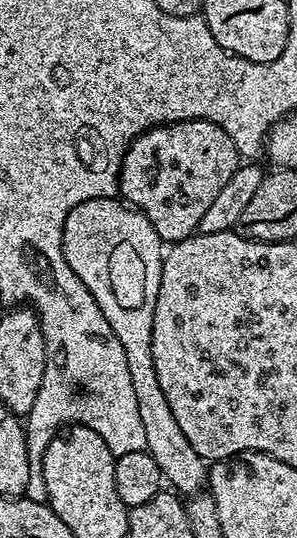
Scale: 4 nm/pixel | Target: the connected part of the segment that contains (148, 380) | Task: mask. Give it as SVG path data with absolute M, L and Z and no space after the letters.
M121 198L89 199L64 221L62 234L62 252L76 277L84 281L84 285L92 293L96 305L100 305L100 313L108 325L112 325L112 333L116 333L116 341L124 345L124 357L128 357L128 373L132 373L132 389L136 392L136 406L140 409L140 421L144 424L144 441L146 450L160 465L162 478L179 496L189 497L199 494L208 483L208 463L192 449L188 437L176 422L168 400L164 397L164 389L160 389L160 381L156 377L156 365L152 365L152 317L156 313L156 297L160 293L160 273L162 272L162 256L164 244L162 238L152 229L152 221L144 217L144 213L137 207L131 207Z

